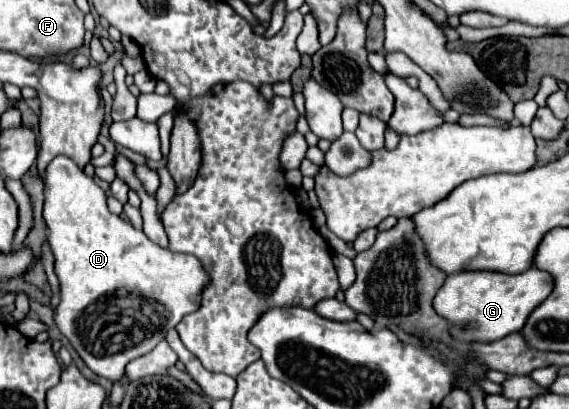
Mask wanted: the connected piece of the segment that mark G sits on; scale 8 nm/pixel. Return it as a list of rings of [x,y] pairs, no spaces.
[[[530,268],[520,274],[460,272],[460,276],[446,278],[434,298],[434,310],[448,318],[452,336],[464,342],[492,342],[522,330],[526,318],[552,294],[552,288],[552,276],[540,268]]]

